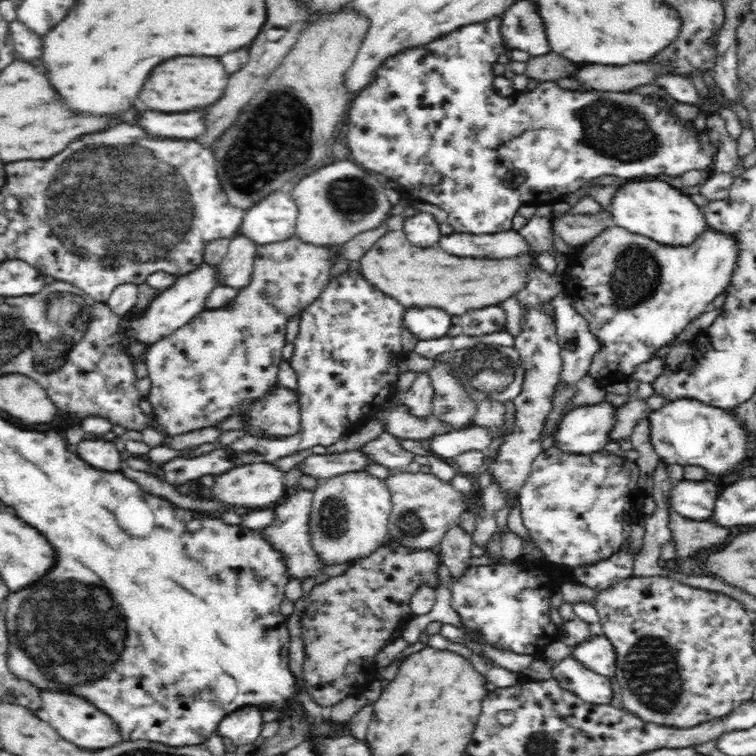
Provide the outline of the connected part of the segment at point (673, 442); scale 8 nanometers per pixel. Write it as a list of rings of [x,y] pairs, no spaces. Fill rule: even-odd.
[[[689,398],[669,400],[647,416],[649,441],[656,454],[670,464],[706,467],[711,479],[732,476],[732,472],[752,463],[750,447],[754,440],[733,418],[729,410],[706,406]]]

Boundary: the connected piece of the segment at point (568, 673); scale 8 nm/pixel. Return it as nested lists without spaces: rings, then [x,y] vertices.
[[[574,654],[552,662],[551,673],[560,687],[573,692],[584,702],[611,704],[614,698],[611,679],[588,669]]]

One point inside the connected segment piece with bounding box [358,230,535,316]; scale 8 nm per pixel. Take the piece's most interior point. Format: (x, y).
(413, 276)

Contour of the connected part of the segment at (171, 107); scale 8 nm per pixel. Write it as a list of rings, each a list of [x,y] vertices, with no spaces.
[[[214,56],[174,58],[174,60],[168,60],[168,62],[156,66],[156,70],[152,72],[152,78],[148,78],[148,82],[144,84],[140,98],[150,110],[158,110],[158,112],[200,110],[200,108],[216,102],[216,98],[220,98],[220,94],[228,86],[228,78],[230,78],[230,74],[226,72],[224,64]]]

